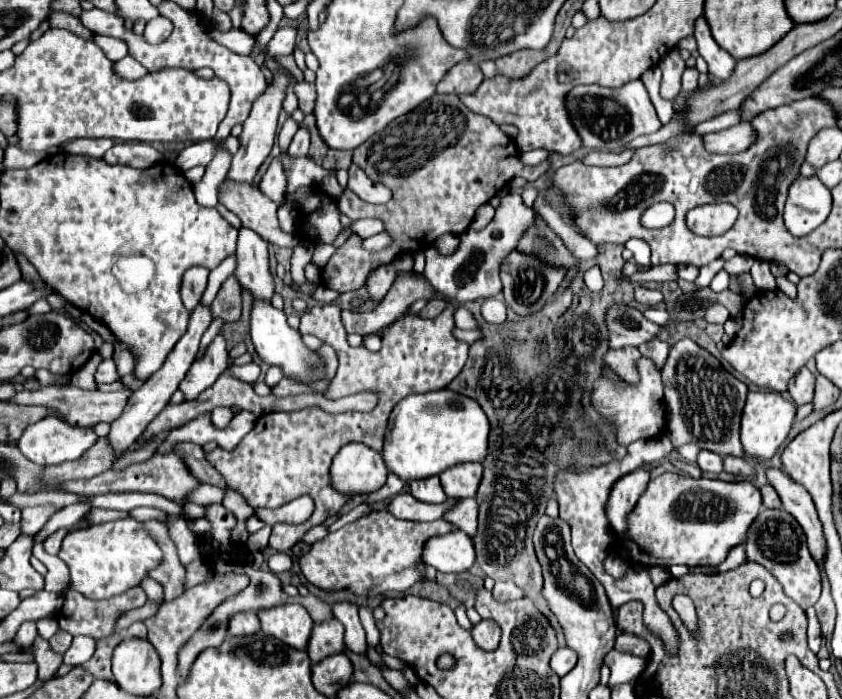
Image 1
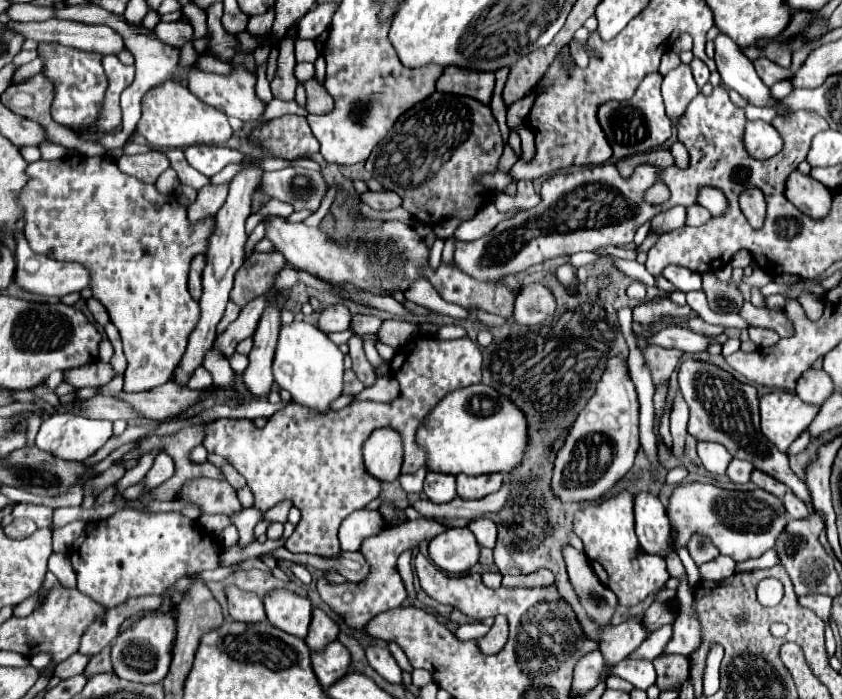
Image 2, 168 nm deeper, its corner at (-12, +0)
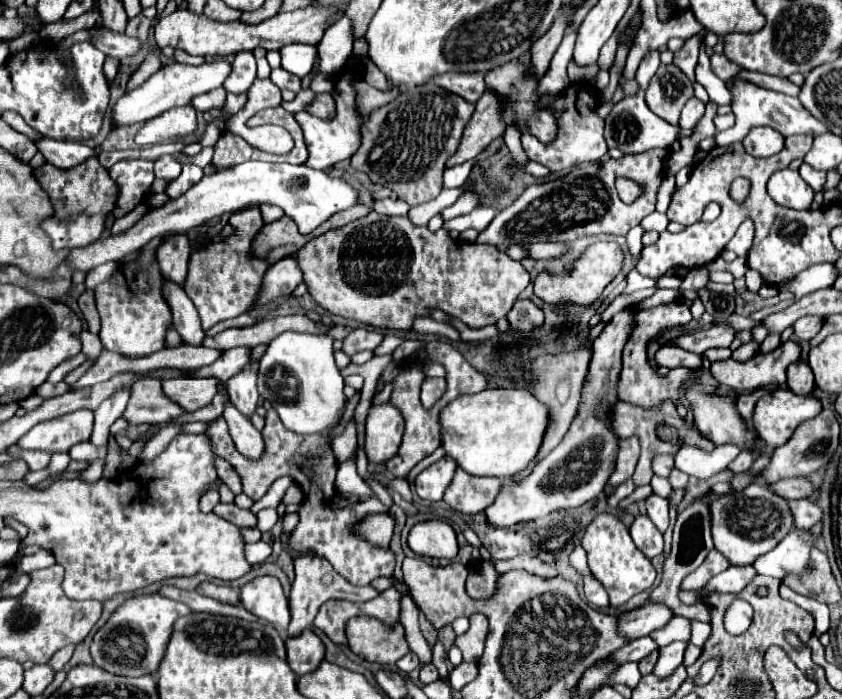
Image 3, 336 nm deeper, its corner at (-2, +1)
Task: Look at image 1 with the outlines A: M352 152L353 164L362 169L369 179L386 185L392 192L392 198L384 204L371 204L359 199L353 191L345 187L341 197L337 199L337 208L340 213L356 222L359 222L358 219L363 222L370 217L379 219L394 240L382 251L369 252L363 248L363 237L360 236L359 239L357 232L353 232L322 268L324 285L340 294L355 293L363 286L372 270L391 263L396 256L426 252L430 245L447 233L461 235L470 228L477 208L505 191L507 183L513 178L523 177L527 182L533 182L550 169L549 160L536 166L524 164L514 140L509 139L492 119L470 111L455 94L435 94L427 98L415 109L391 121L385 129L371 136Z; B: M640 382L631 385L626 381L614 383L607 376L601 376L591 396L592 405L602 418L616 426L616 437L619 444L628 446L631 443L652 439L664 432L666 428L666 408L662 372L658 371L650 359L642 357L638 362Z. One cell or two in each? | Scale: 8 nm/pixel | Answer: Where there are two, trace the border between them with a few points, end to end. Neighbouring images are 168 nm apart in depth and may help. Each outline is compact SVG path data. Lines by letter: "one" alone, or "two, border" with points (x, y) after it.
A: one
B: one

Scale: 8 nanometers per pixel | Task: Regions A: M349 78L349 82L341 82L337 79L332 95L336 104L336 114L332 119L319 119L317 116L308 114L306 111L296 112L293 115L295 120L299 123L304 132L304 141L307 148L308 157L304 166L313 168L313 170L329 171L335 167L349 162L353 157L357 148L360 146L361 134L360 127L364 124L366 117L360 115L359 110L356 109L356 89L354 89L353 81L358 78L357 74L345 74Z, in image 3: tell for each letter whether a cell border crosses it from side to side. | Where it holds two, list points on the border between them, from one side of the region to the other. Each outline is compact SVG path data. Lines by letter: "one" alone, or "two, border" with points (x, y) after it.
A: one

